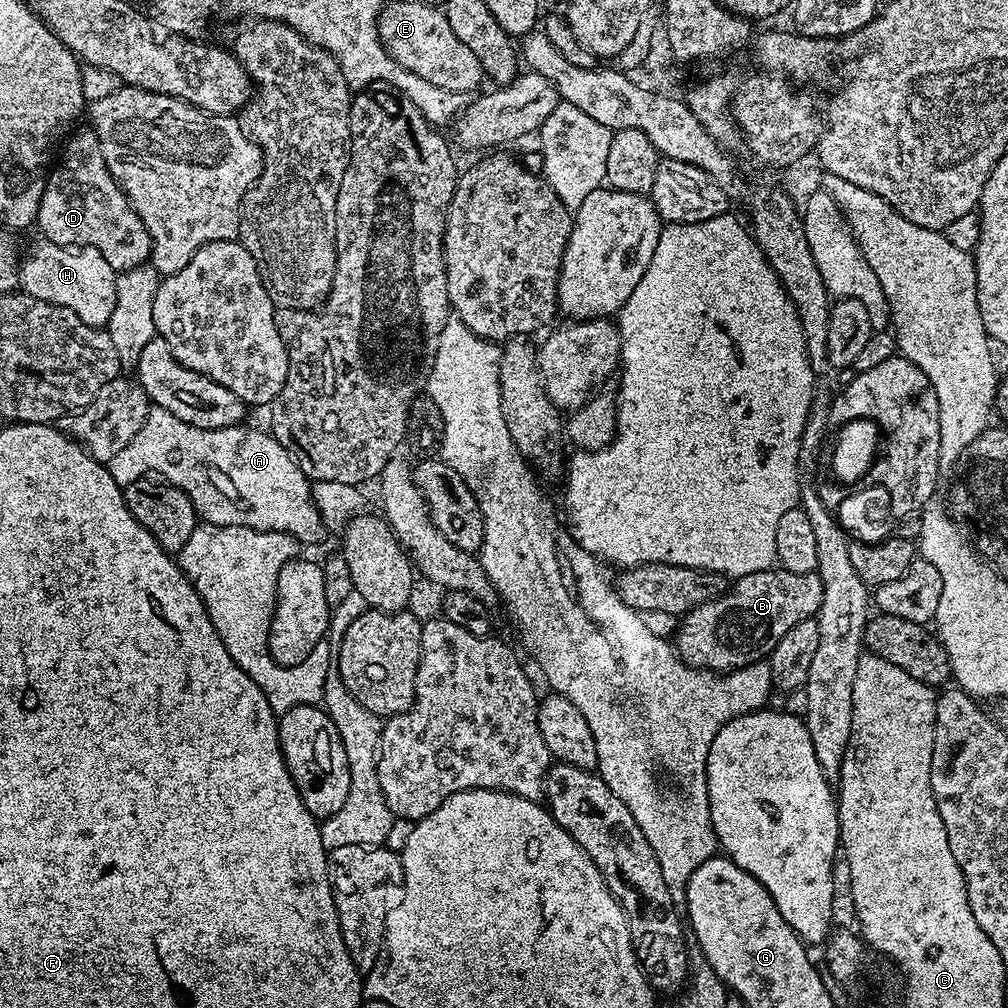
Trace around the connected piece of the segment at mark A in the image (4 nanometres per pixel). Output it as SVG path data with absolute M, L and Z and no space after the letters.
M149 407L146 422L142 422L142 430L134 434L126 448L144 448L140 456L144 456L144 460L152 460L152 472L148 468L132 468L132 472L128 472L128 484L155 474L176 488L181 488L190 498L197 517L207 524L246 526L263 532L288 533L303 545L318 543L324 536L323 513L311 497L308 477L271 431L259 432L256 428L244 427L235 424L229 428L199 428L182 422L182 418L174 418L170 410Z

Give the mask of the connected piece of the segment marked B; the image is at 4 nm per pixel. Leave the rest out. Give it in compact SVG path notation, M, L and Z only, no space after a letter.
M773 566L765 572L755 572L735 577L734 583L718 598L690 610L679 621L680 629L674 635L676 655L682 657L691 668L702 668L706 672L723 674L757 664L772 655L774 646L798 622L815 617L822 606L822 578L817 572L790 574L785 568Z

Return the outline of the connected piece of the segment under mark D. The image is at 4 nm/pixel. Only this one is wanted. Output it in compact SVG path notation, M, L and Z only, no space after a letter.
M86 124L79 128L67 137L64 150L48 173L39 203L37 229L49 243L98 250L117 274L147 265L152 255L150 234L110 174L96 132Z

